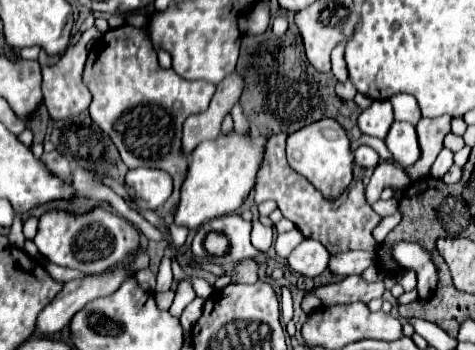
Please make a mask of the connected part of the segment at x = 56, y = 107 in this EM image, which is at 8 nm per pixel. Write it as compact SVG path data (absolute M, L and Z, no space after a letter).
M95 27L86 30L81 35L80 43L72 45L58 63L46 67L46 73L42 73L42 93L44 93L44 103L46 103L46 109L50 113L50 117L54 121L58 119L66 119L66 117L74 117L82 111L88 109L90 101L92 101L92 95L90 91L86 89L86 85L82 83L82 69L84 69L84 63L86 63L86 57L88 57L88 51L86 46L90 40L100 40L103 34Z

